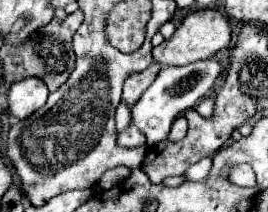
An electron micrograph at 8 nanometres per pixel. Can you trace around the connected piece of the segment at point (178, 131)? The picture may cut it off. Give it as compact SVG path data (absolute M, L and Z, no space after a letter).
M180 115L180 117L174 121L168 139L170 139L170 141L180 141L180 139L184 139L184 135L186 135L186 117Z

